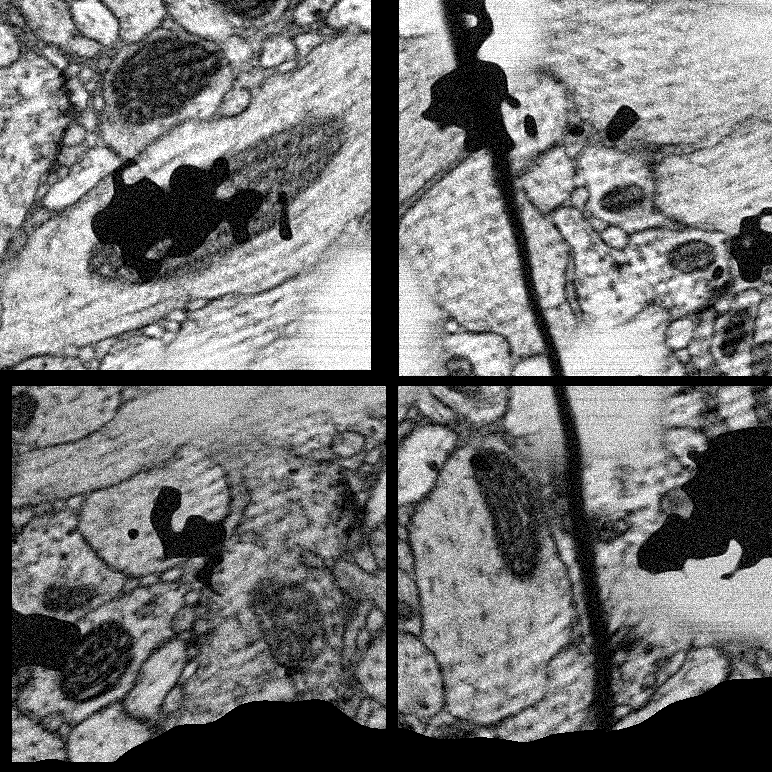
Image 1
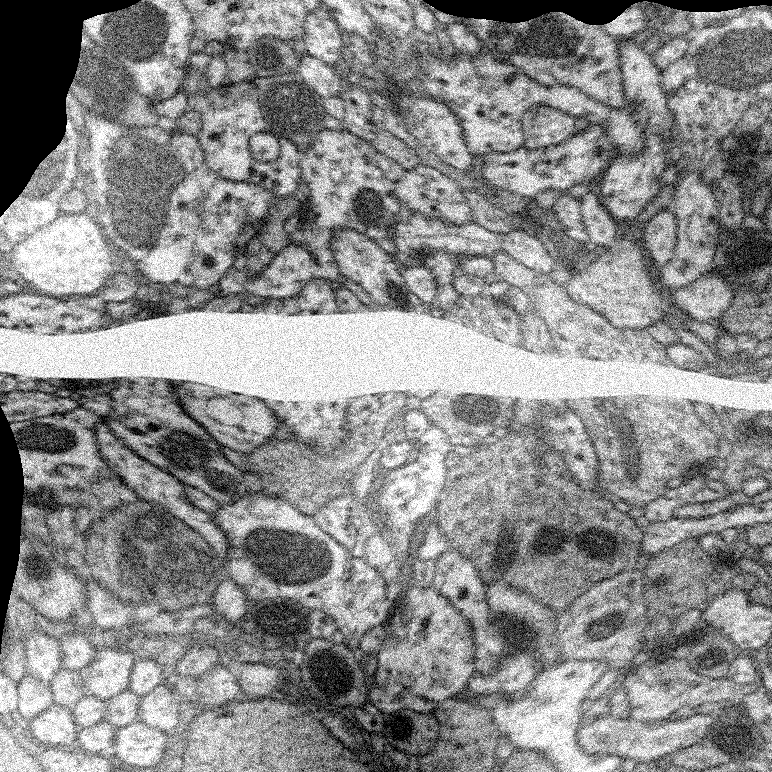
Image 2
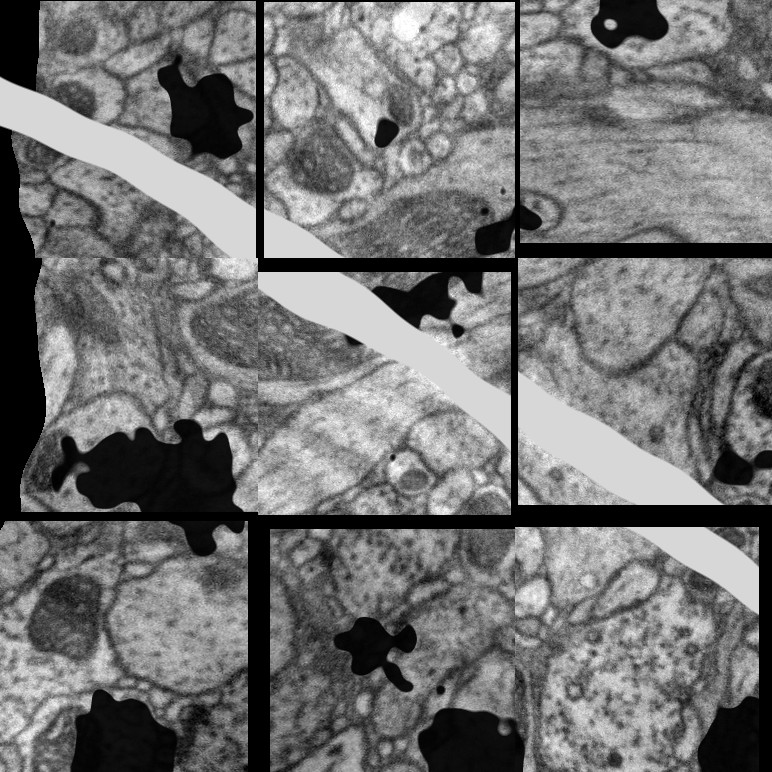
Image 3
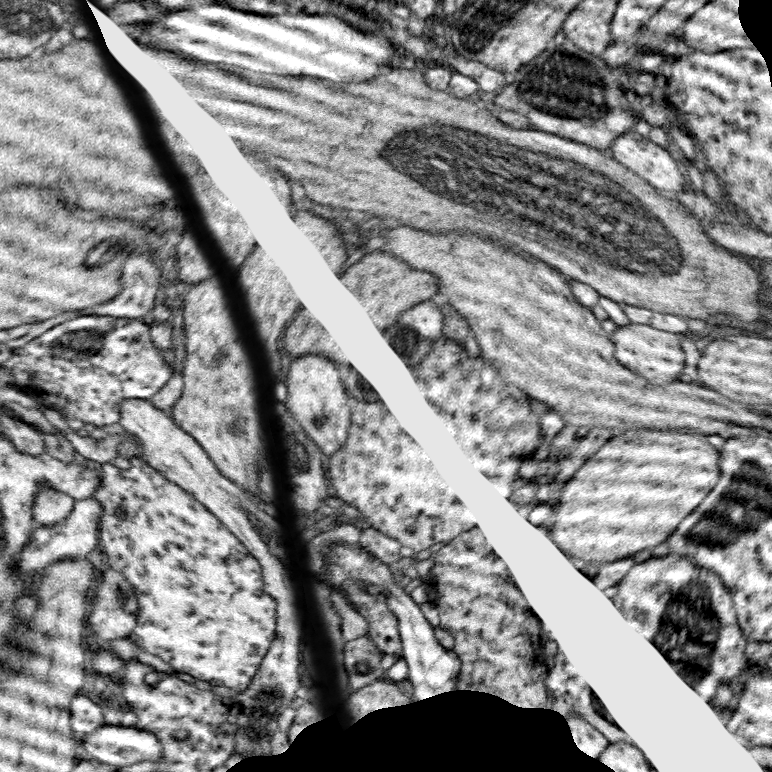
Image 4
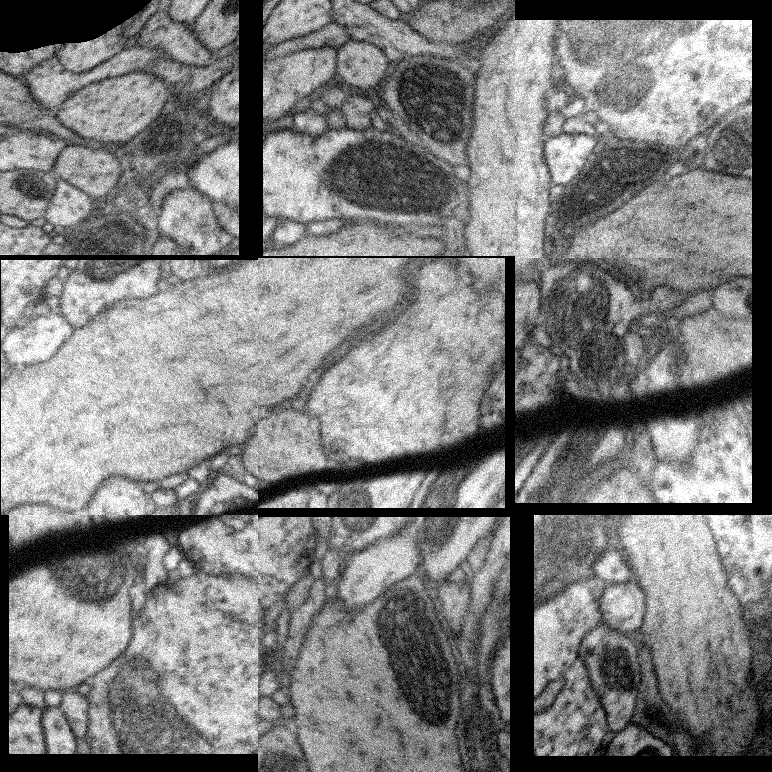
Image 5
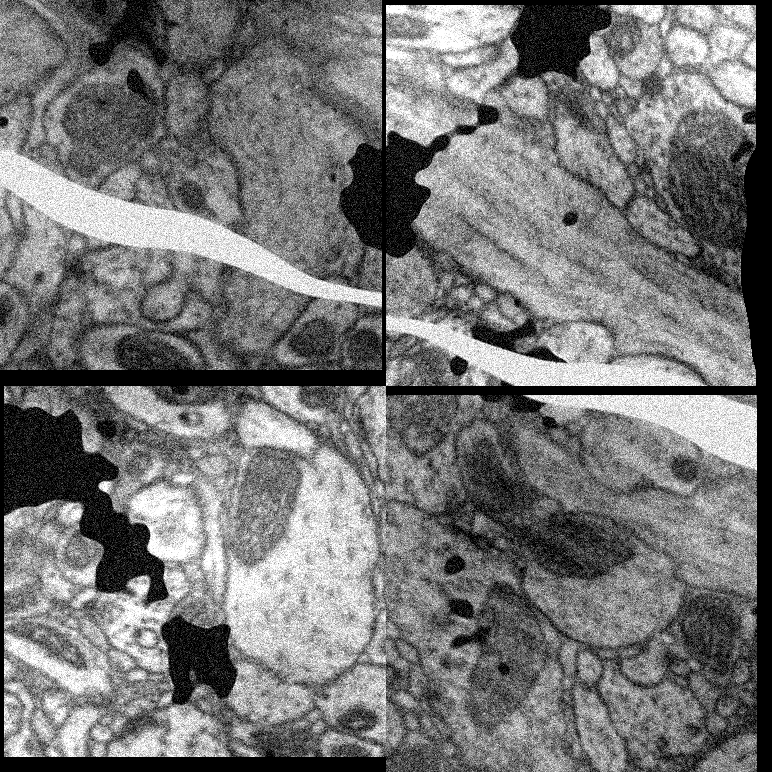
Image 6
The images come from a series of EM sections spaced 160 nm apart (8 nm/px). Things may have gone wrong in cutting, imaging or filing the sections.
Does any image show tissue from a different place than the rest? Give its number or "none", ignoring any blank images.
2

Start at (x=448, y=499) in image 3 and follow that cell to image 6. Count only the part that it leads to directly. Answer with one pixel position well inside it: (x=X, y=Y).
(x=318, y=336)

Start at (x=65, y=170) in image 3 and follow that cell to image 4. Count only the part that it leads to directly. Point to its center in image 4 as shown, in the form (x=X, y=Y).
(x=739, y=107)

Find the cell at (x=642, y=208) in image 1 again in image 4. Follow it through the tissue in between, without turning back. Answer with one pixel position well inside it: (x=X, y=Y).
(x=137, y=298)

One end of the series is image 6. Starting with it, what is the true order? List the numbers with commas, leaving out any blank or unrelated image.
6, 5, 1, 4, 3

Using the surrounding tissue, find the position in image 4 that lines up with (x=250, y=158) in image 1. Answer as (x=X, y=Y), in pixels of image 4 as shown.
(x=501, y=158)

